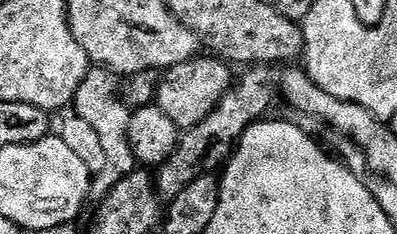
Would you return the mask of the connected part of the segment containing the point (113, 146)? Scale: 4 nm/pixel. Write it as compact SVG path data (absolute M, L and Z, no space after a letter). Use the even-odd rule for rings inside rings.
M104 68L90 69L83 84L79 84L77 95L73 98L71 106L76 114L83 116L83 120L87 120L87 124L91 124L91 128L95 128L95 133L99 136L103 147L103 168L92 175L91 191L92 197L100 200L107 196L107 192L111 192L111 188L115 188L115 184L119 184L119 180L123 180L123 176L127 176L139 166L129 143L131 110L120 94L118 75Z

